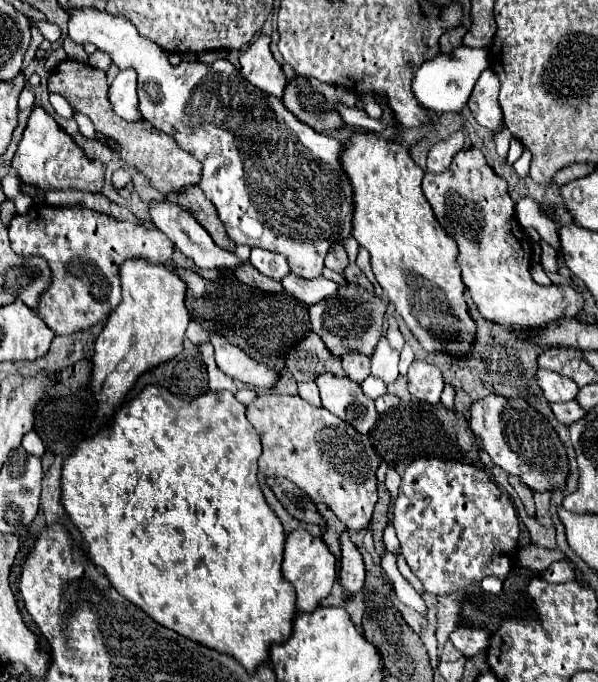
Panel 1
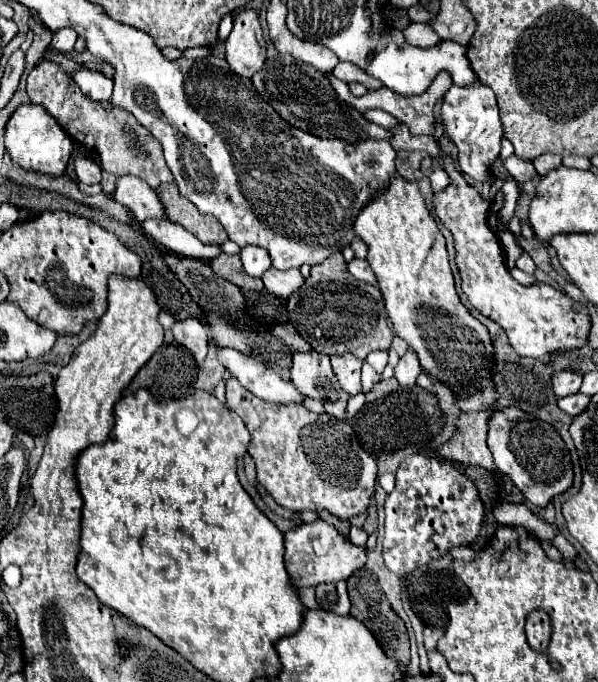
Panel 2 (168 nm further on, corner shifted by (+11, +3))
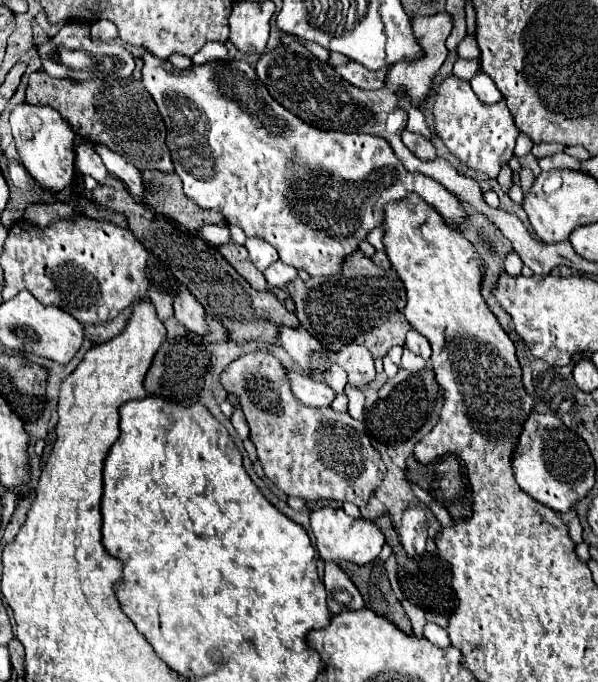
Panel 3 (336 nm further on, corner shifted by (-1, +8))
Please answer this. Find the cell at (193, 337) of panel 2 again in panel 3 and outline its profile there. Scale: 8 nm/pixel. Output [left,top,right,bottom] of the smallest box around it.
[174,286,208,336]

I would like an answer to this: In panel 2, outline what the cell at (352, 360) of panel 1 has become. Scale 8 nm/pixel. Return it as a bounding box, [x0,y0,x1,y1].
[332,355,362,395]

